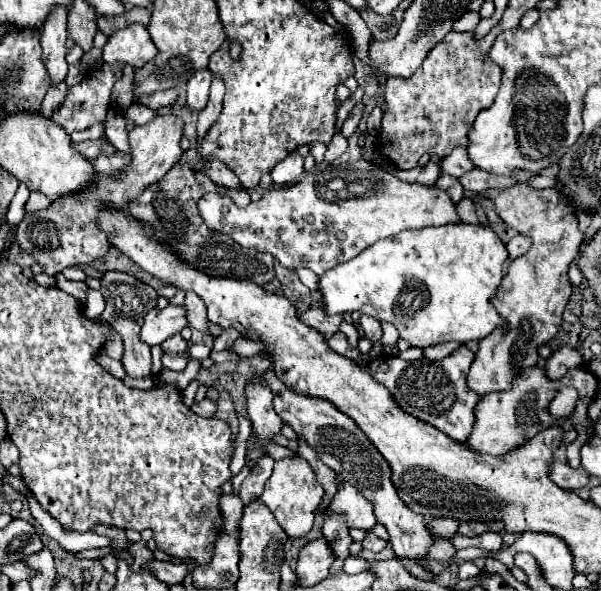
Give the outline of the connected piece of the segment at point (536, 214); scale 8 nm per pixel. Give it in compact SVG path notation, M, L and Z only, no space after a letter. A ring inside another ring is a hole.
M513 185L507 189L487 189L475 195L493 201L495 213L501 221L533 241L531 249L505 269L503 281L491 297L491 303L505 321L505 327L497 327L479 343L479 351L475 353L475 361L467 375L467 385L483 397L491 391L509 389L513 377L521 369L537 365L537 349L557 335L563 309L573 293L567 269L575 261L575 255L579 255L585 235L577 229L575 205L571 205L565 193L557 187L535 189L531 185Z

